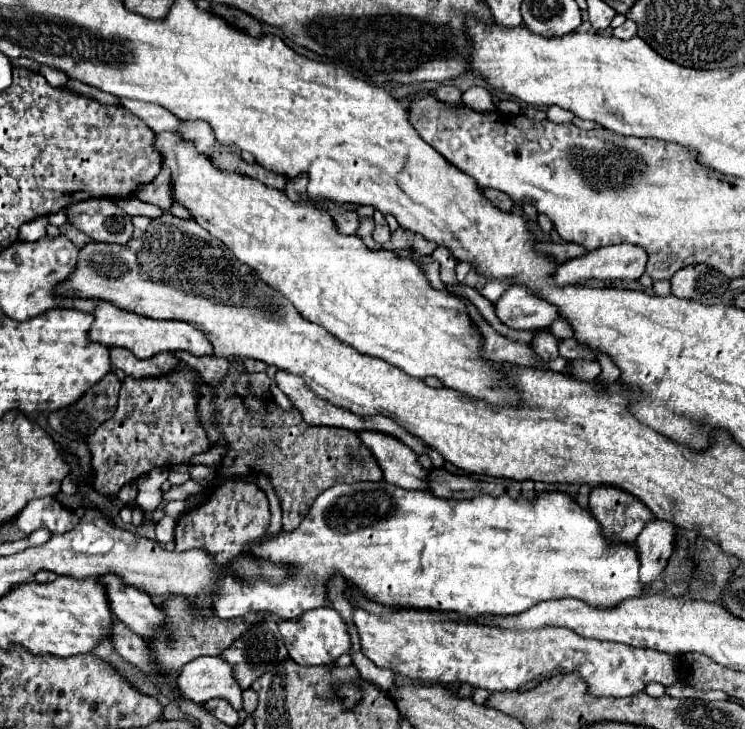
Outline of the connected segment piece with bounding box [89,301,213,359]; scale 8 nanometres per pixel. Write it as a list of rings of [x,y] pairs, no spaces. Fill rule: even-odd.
[[[99,301],[93,309],[93,325],[89,331],[89,339],[95,343],[103,343],[107,347],[125,347],[129,351],[133,351],[137,357],[147,359],[153,357],[161,351],[189,351],[193,355],[211,355],[213,347],[209,343],[209,339],[205,339],[205,335],[201,335],[201,331],[197,331],[195,327],[191,327],[189,323],[183,321],[175,321],[175,319],[149,319],[149,317],[141,317],[141,315],[133,315],[129,311],[121,311],[117,307],[113,307],[113,303],[107,301]]]

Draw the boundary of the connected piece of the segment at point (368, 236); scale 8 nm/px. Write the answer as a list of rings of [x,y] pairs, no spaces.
[[[365,217],[361,221],[361,227],[357,229],[357,233],[361,235],[361,239],[363,239],[366,247],[369,247],[369,249],[377,250],[382,248],[381,245],[377,245],[373,240],[373,219],[371,217]]]

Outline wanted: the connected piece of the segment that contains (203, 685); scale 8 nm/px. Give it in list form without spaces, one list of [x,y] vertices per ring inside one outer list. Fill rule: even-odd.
[[[197,657],[179,673],[179,687],[187,699],[205,703],[209,699],[227,699],[237,711],[243,707],[243,689],[239,687],[231,665],[221,657]]]

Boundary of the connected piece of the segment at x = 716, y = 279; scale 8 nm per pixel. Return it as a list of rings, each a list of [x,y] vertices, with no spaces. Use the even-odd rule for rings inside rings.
[[[687,265],[671,277],[675,297],[707,301],[721,297],[729,287],[729,279],[709,265]]]

